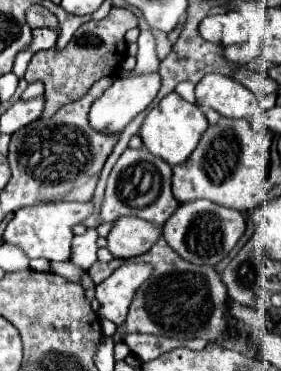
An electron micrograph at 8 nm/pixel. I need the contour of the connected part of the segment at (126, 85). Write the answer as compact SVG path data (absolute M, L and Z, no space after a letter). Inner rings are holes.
M148 73L148 75L134 75L128 79L116 79L102 97L98 97L88 113L88 121L92 129L108 133L108 135L118 135L120 129L124 129L140 111L144 111L152 99L156 97L160 89L160 75L158 73Z

